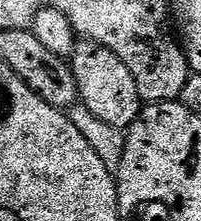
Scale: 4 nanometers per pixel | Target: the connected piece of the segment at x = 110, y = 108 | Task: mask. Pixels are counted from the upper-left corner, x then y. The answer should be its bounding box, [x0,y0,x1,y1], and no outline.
[70,40,142,127]

